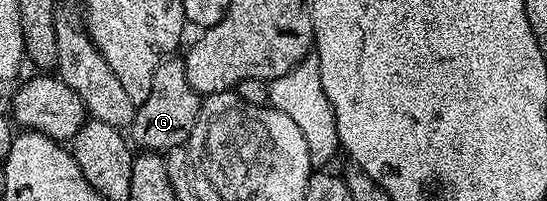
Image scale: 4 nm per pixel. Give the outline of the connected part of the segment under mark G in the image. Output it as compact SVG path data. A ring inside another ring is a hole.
M165 57L158 64L158 72L154 72L150 96L146 96L146 100L137 105L130 127L131 145L144 152L167 152L185 145L198 120L201 101L201 95L194 88L190 88L190 80L186 80L183 57Z

